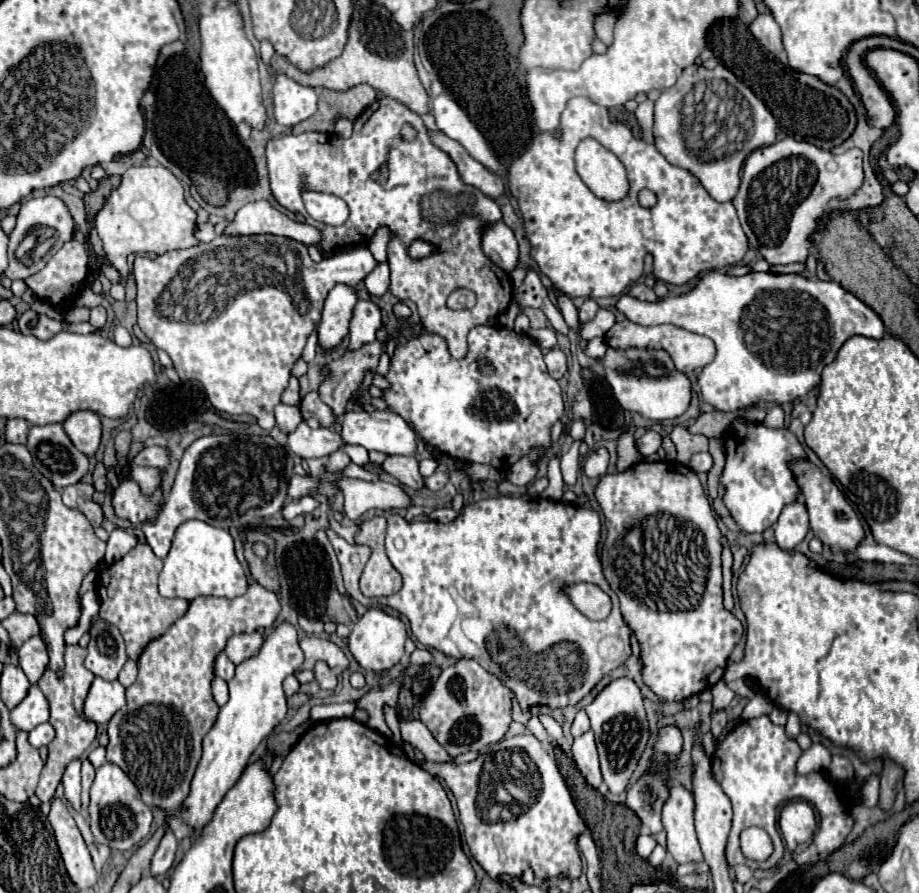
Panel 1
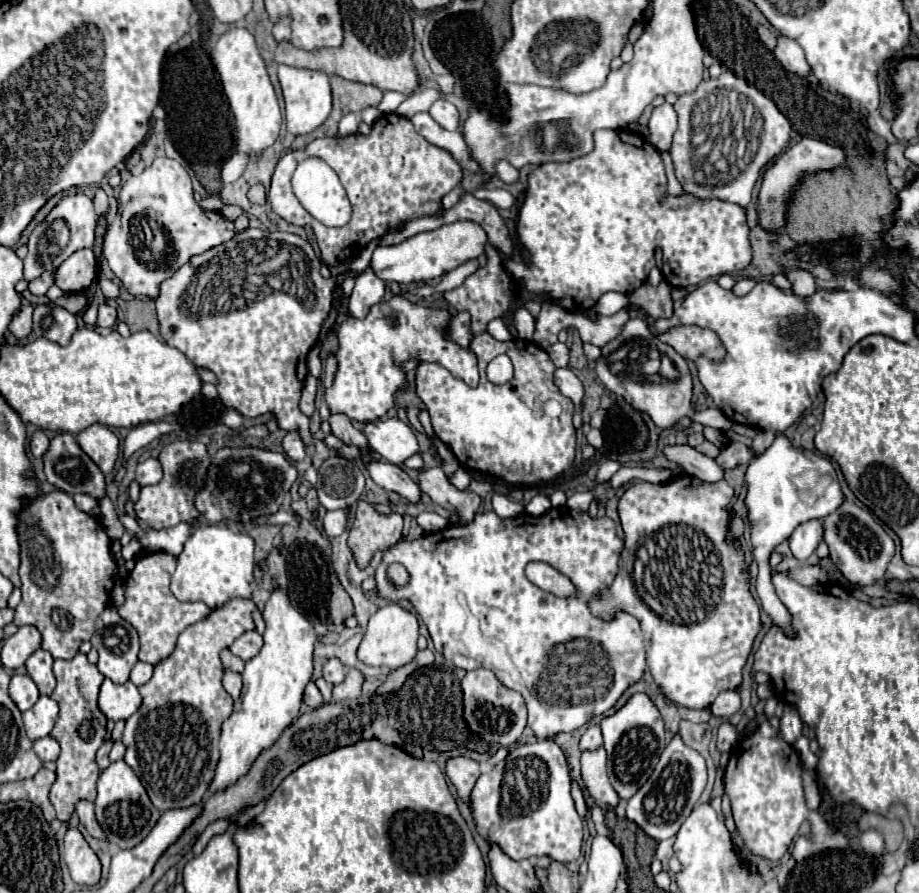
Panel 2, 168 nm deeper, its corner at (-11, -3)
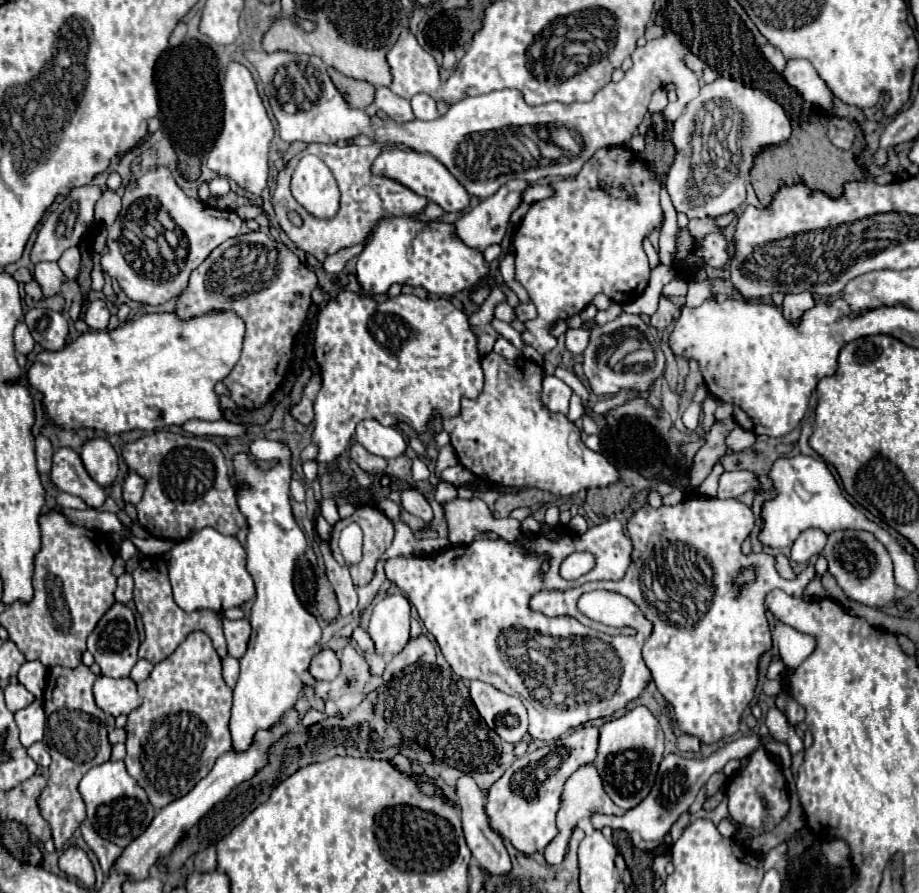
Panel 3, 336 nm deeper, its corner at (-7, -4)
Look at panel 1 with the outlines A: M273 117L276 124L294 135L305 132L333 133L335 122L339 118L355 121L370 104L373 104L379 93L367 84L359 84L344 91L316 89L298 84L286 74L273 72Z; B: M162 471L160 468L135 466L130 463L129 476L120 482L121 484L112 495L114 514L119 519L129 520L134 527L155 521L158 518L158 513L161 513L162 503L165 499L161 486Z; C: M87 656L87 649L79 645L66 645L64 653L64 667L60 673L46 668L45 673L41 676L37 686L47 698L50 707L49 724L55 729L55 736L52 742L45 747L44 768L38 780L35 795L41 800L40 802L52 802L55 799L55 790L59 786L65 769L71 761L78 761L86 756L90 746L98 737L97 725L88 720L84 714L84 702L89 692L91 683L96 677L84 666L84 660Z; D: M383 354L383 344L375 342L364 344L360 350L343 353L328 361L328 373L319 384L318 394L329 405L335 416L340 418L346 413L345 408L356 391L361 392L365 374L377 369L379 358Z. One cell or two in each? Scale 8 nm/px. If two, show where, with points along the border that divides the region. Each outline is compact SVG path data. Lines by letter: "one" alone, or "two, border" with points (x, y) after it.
A: two, border (318, 89), (316, 110), (309, 117), (294, 125), (290, 131)
B: two, border (128, 476), (145, 494), (150, 494), (160, 485)
C: one
D: one

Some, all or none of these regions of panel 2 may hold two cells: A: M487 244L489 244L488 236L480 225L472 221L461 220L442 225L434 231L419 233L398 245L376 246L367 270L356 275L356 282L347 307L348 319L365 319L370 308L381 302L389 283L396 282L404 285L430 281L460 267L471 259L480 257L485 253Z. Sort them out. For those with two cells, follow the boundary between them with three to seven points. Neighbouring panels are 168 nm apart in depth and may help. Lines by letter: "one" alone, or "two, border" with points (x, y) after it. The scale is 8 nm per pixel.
A: two, border (367, 270), (369, 269), (387, 284)

